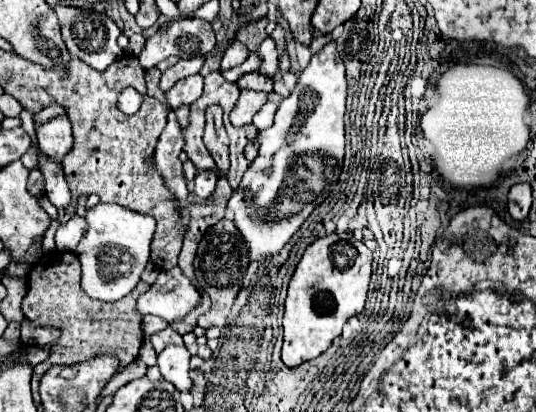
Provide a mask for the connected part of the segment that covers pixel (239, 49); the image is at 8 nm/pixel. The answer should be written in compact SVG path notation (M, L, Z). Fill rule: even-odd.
M236 39L232 45L228 45L228 49L224 53L222 69L230 69L230 67L236 67L236 65L242 65L248 55L250 55L250 51L246 49L246 45Z

